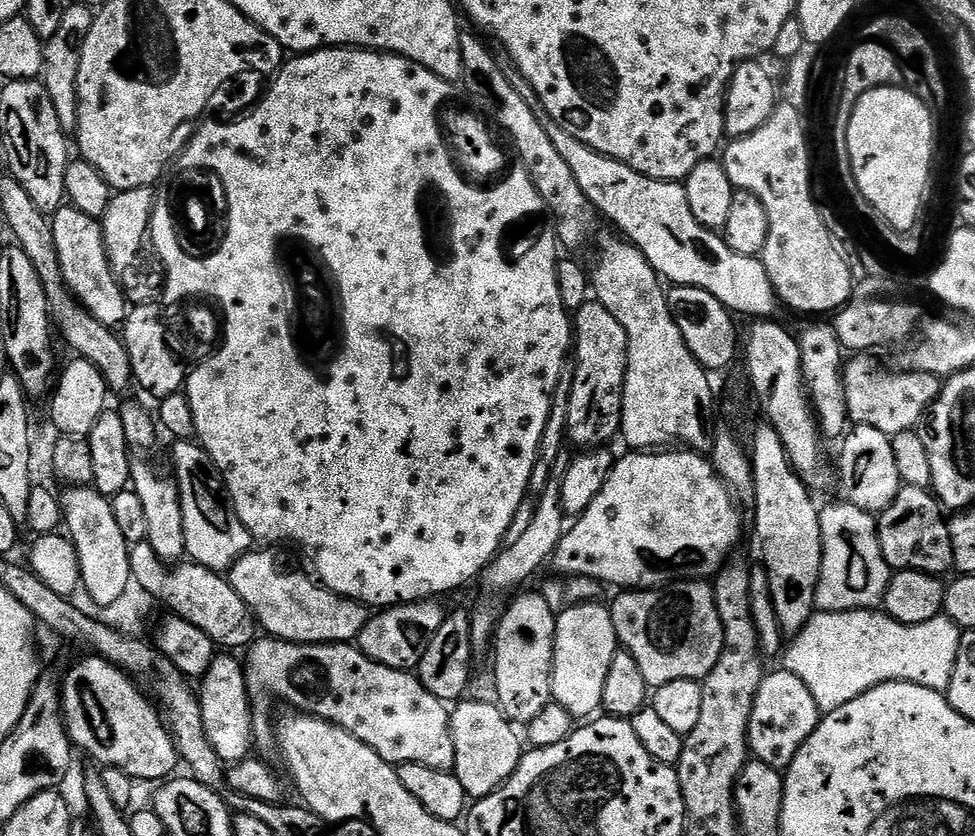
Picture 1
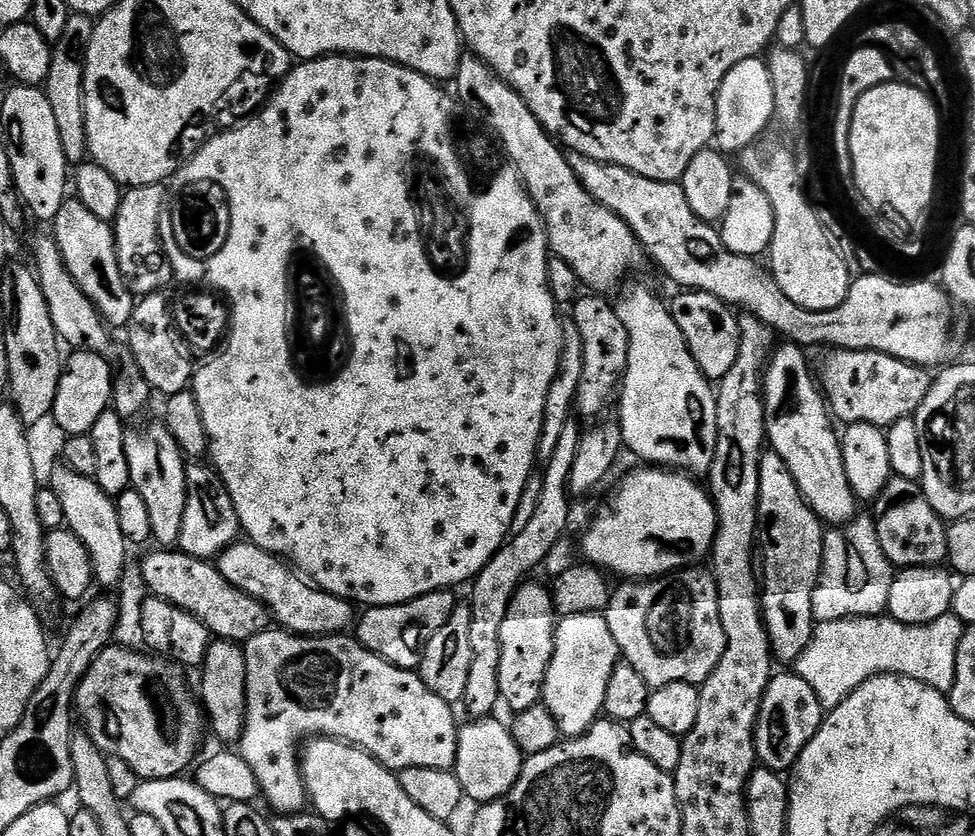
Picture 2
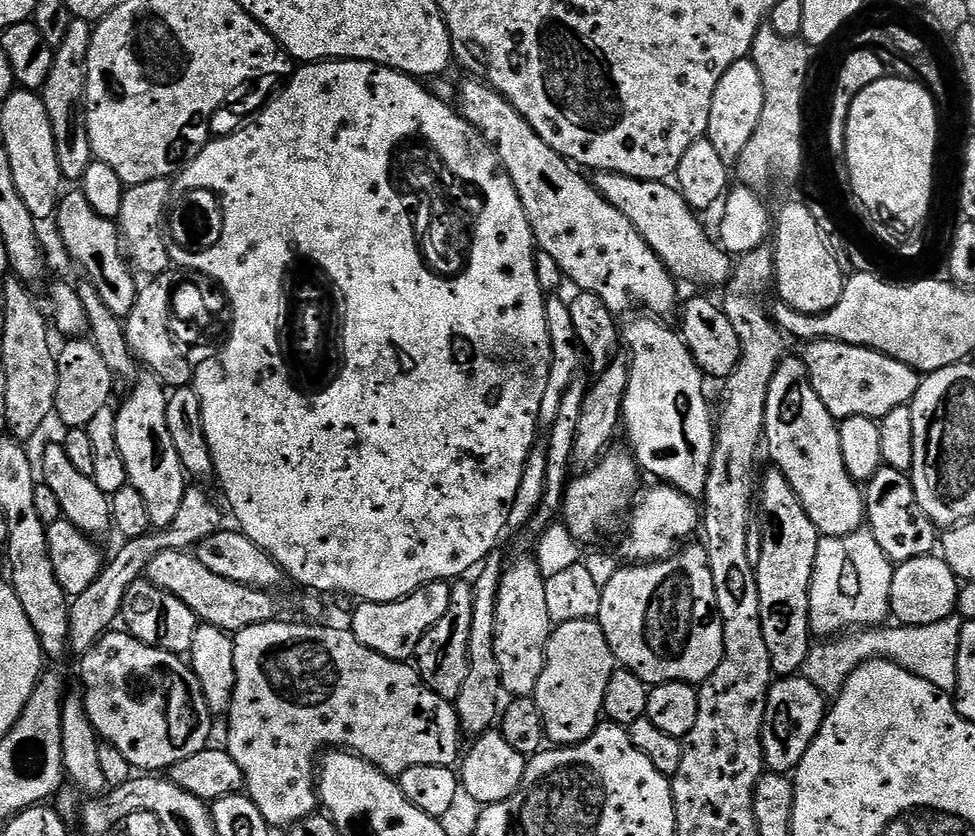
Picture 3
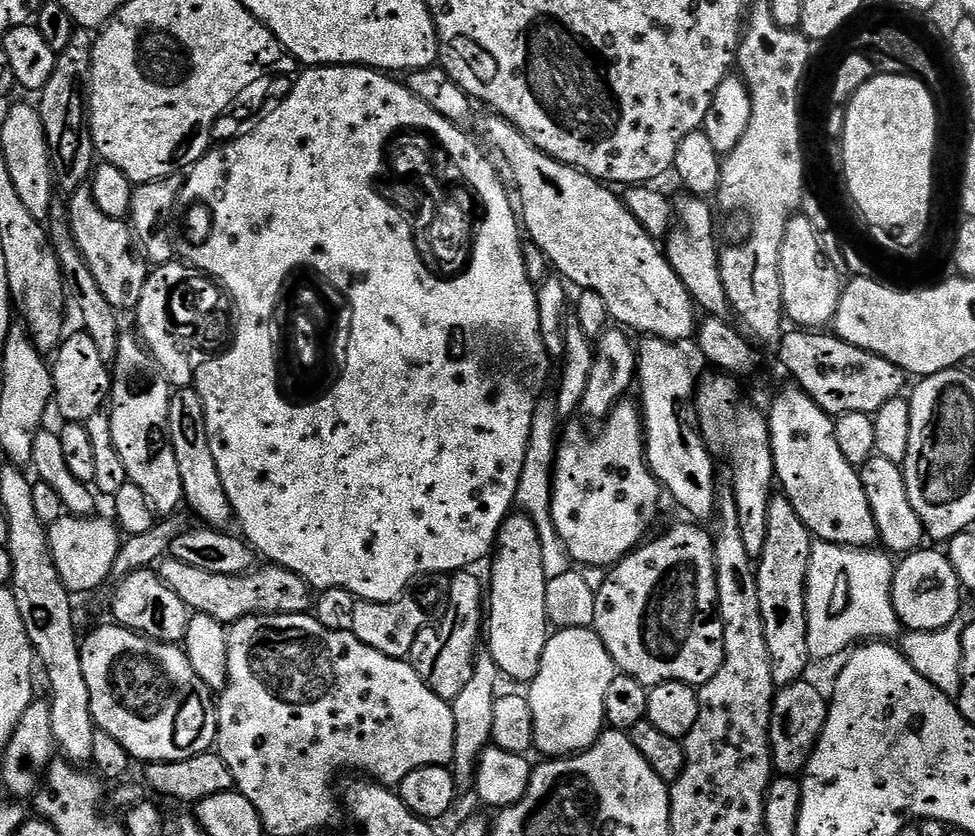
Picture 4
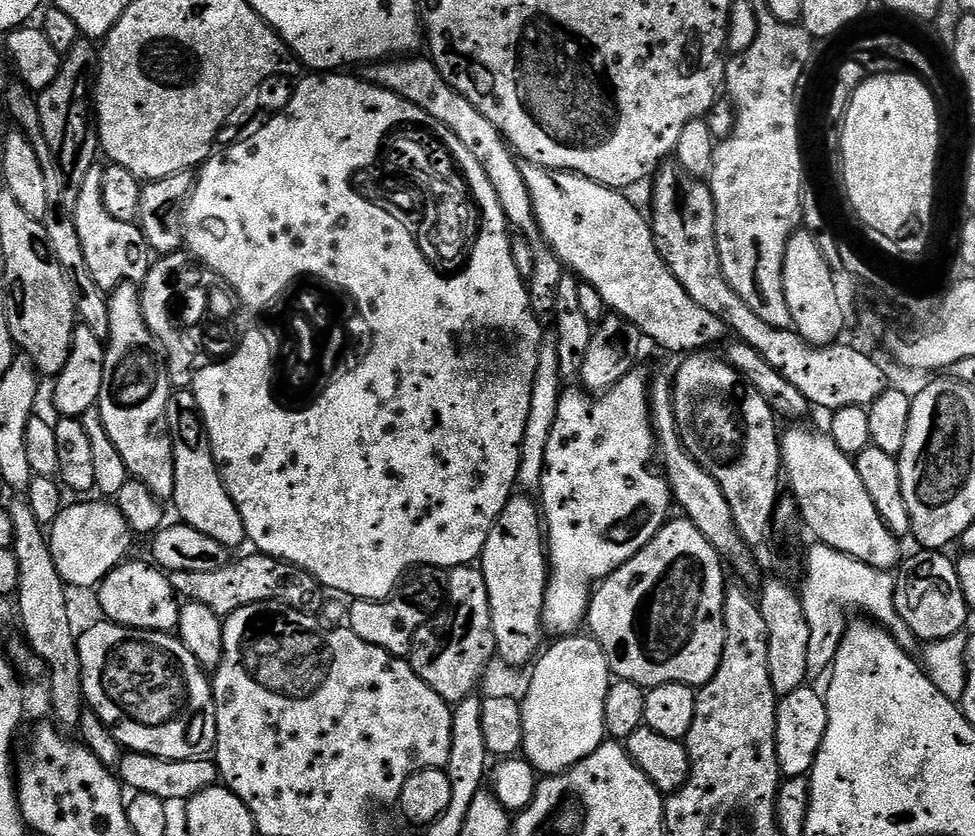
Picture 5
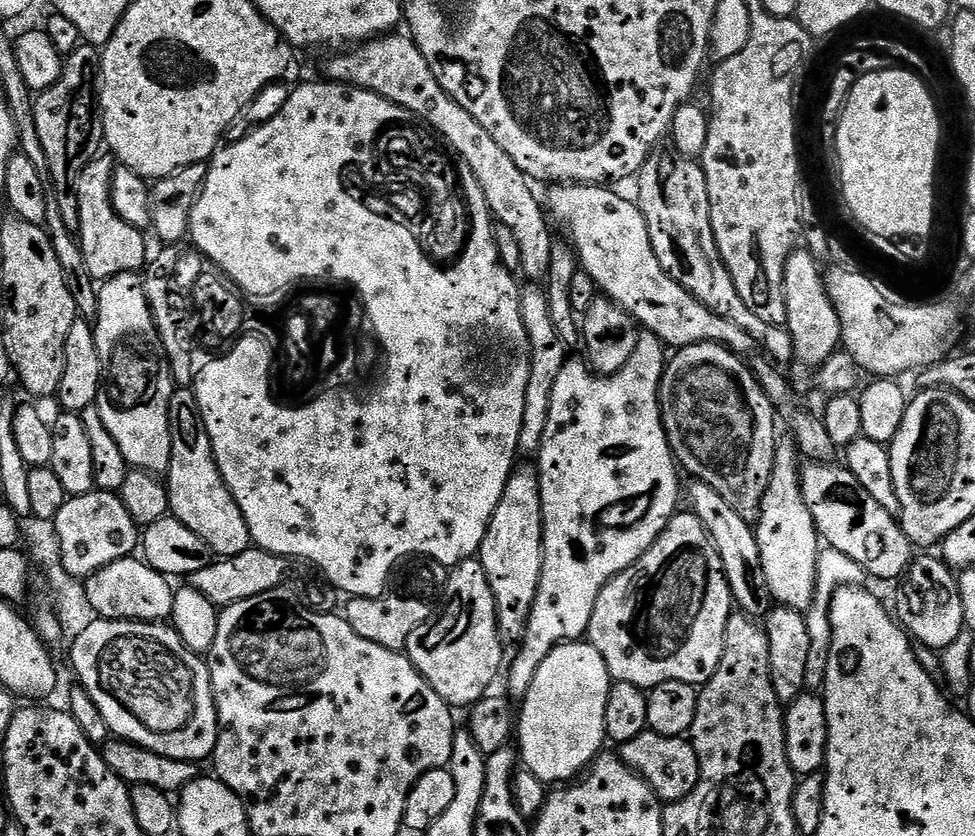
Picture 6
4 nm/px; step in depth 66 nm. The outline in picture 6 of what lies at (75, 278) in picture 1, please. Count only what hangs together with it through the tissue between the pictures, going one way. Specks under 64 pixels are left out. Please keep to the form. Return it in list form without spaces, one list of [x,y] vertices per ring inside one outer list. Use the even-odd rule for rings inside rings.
[[[98,154],[80,171],[80,176],[76,180],[78,214],[80,215],[78,241],[81,252],[85,256],[86,269],[96,282],[103,282],[127,272],[139,273],[149,259],[148,244],[144,241],[145,233],[139,228],[130,226],[130,222],[122,222],[122,218],[118,218],[114,210],[112,205],[113,171],[113,157],[108,154]]]

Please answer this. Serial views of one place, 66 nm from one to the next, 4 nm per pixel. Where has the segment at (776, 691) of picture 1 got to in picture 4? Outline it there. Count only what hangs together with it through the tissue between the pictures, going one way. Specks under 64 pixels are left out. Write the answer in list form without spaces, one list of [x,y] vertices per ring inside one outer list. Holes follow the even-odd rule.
[[[801,678],[794,684],[788,684],[779,689],[772,698],[772,717],[770,718],[770,730],[768,731],[768,744],[772,748],[772,766],[779,775],[795,777],[803,773],[804,765],[812,756],[812,750],[816,746],[816,739],[824,728],[828,717],[829,701],[812,684],[807,684],[807,679]]]

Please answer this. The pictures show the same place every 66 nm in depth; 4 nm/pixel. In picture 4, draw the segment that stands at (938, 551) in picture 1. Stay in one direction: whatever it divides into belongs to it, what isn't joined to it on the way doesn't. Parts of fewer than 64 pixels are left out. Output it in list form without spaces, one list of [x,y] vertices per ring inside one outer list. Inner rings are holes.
[[[873,454],[866,463],[859,465],[858,471],[862,490],[866,490],[866,502],[870,502],[870,510],[874,514],[879,543],[892,554],[917,551],[923,545],[920,543],[926,540],[926,533],[914,506],[910,506],[903,467],[890,462],[890,458],[882,458]]]

